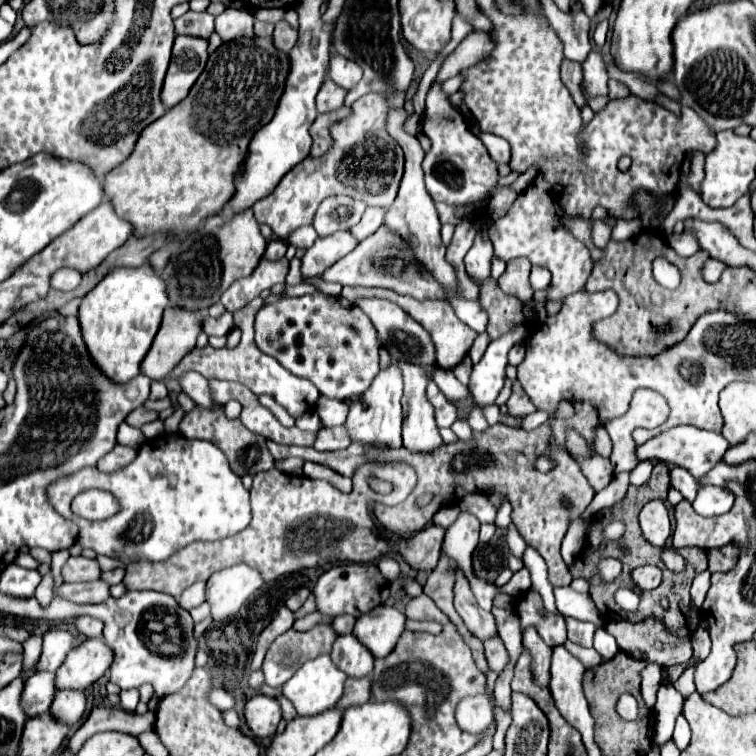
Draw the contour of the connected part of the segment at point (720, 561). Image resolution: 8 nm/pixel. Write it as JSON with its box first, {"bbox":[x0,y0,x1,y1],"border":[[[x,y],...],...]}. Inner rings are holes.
{"bbox":[708,546,738,572],"border":[[[724,546],[724,548],[714,548],[708,550],[708,570],[710,572],[720,572],[720,570],[728,570],[734,568],[738,560],[738,546]]]}

